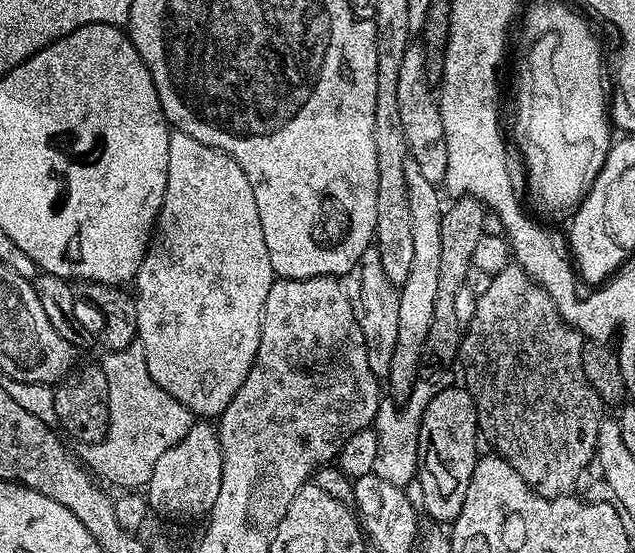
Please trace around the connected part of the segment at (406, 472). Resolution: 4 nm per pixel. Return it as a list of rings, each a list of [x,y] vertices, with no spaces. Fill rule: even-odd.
[[[425,380],[415,382],[409,394],[405,395],[403,406],[394,402],[379,401],[378,411],[372,423],[372,429],[378,437],[378,451],[373,473],[391,484],[405,488],[409,482],[415,481],[420,470],[418,453],[418,433],[424,416],[424,408],[428,408],[430,398],[436,393],[436,386]]]

